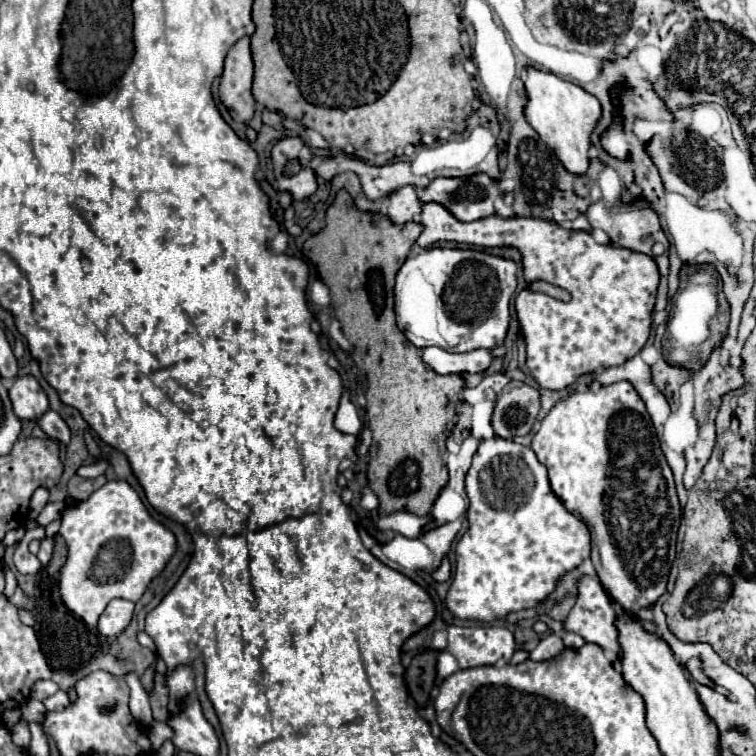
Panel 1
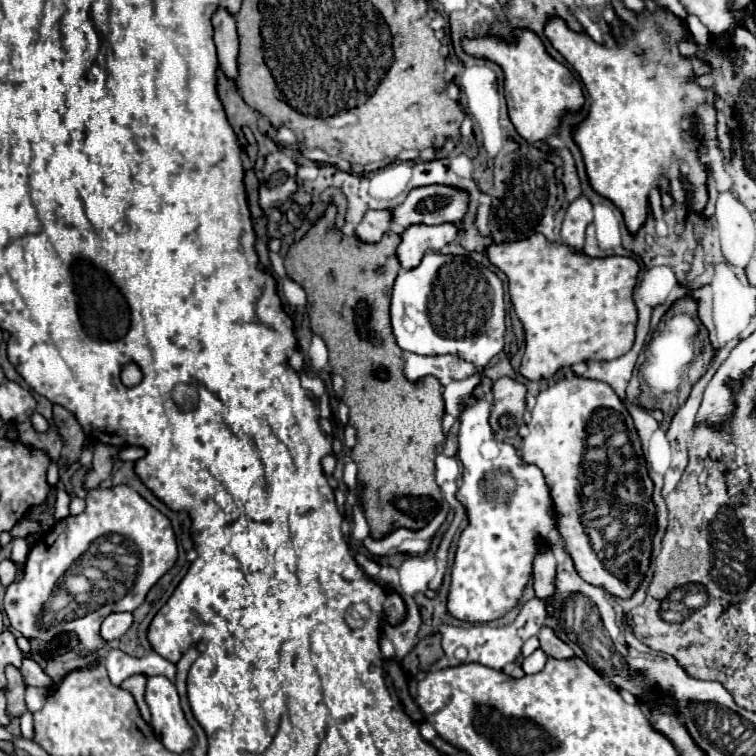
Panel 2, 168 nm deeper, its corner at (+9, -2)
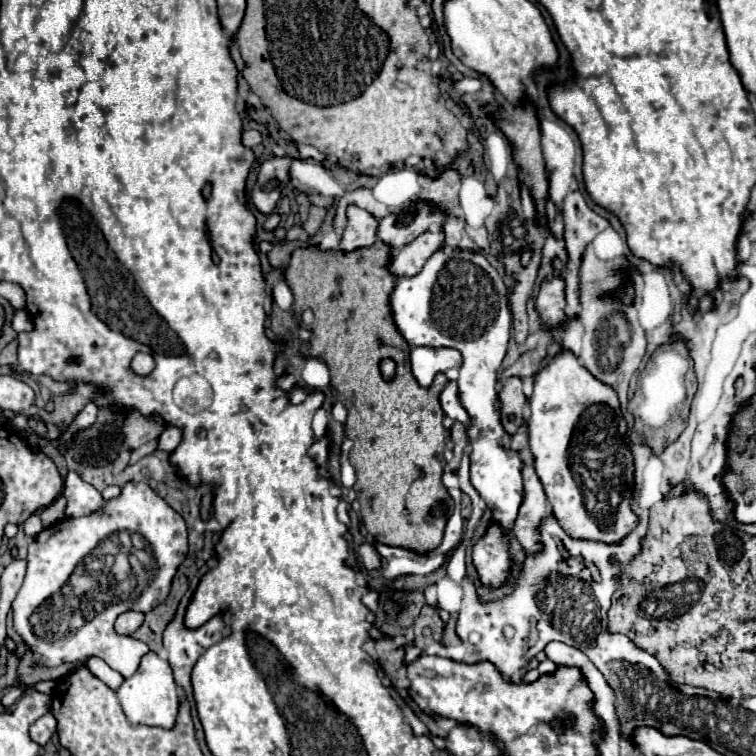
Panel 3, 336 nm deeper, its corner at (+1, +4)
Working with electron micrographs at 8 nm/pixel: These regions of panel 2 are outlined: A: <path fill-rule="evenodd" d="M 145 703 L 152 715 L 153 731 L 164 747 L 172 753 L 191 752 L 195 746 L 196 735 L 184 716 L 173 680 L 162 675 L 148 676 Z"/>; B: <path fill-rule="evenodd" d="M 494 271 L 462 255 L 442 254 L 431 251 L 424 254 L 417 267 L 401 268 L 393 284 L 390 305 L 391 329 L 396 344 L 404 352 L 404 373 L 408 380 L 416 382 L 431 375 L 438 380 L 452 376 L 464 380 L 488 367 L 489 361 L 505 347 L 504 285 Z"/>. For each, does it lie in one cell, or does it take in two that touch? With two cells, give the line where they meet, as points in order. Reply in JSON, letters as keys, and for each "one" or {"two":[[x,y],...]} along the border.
{"A":"one","B":{"two":[[404,353],[409,351],[427,355],[454,354],[463,360],[471,362],[477,371]]}}

